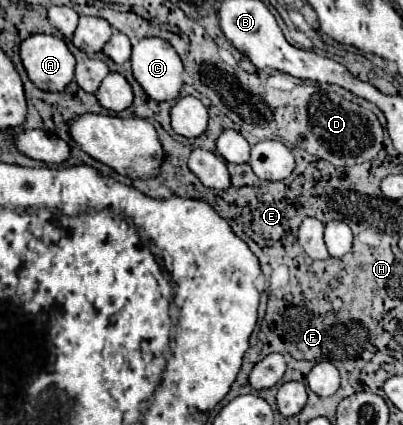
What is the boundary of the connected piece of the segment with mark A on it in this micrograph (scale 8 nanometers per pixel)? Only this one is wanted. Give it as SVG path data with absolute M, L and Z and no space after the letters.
M31 35L19 47L31 83L43 91L63 91L73 79L75 57L65 41L53 35Z

